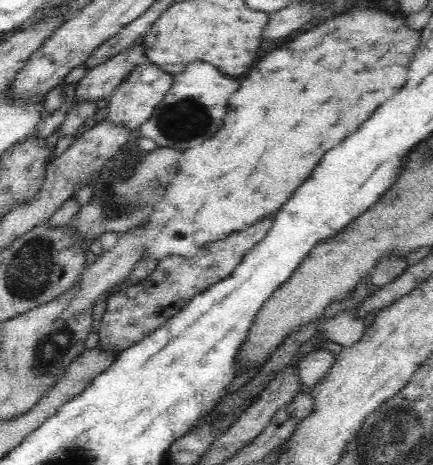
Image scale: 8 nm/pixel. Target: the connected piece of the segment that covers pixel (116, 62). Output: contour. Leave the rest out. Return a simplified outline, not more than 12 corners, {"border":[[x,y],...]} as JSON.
{"border":[[143,43],[93,66],[78,82],[76,101],[108,98],[137,61]]}

